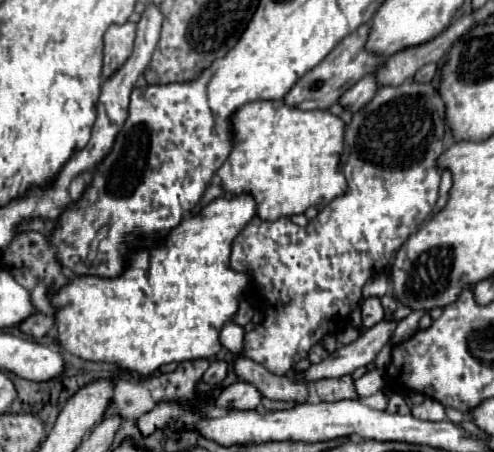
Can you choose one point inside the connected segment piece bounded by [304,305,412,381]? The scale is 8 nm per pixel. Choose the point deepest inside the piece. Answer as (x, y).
(359, 353)

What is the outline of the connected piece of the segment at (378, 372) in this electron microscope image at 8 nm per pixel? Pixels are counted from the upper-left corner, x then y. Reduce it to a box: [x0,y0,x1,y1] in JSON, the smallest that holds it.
[354,369,384,399]

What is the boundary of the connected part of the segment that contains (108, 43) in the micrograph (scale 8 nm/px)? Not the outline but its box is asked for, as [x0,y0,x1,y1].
[102,23,134,79]

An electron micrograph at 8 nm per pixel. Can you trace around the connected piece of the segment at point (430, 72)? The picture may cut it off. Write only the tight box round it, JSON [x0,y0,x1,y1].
[414,63,438,83]

